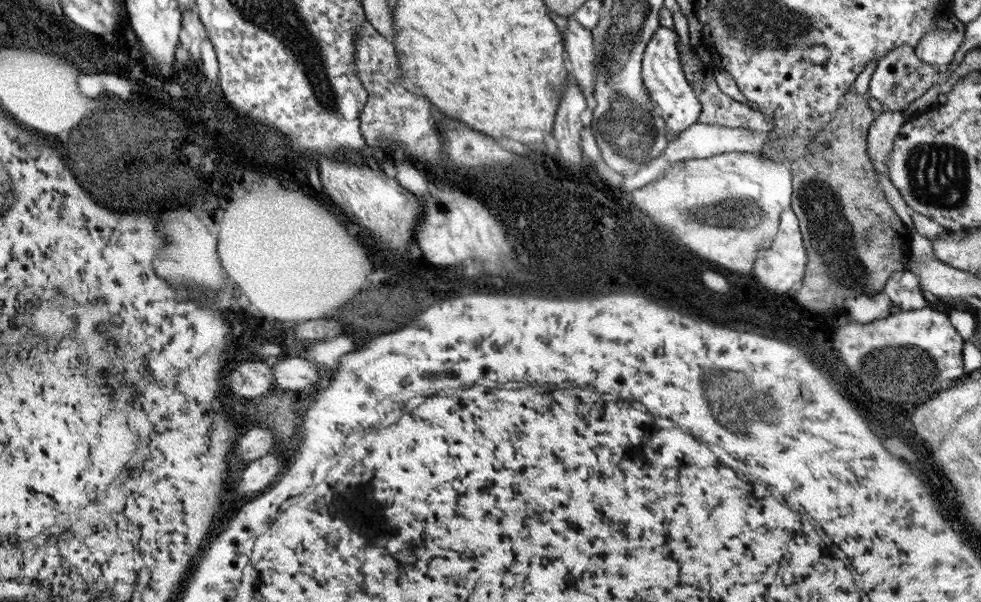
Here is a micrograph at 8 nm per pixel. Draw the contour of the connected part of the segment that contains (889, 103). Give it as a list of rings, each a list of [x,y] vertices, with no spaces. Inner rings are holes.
[[[906,45],[898,47],[877,62],[877,67],[869,82],[869,96],[883,104],[880,114],[884,112],[902,113],[913,100],[922,96],[938,82],[939,72],[940,70],[932,65],[923,63],[912,47]]]

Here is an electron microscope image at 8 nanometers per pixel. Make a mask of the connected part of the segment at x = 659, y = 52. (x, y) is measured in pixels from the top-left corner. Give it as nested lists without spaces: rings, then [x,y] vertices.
[[[658,27],[646,45],[641,62],[641,75],[649,97],[666,123],[667,132],[681,133],[692,124],[696,124],[702,106],[682,70],[683,66],[677,51],[678,40],[679,36],[674,29]]]

